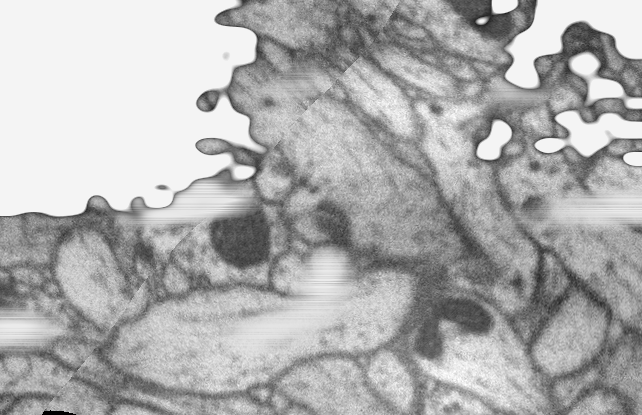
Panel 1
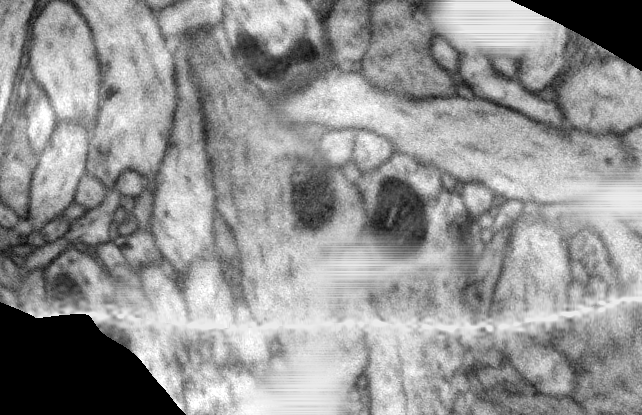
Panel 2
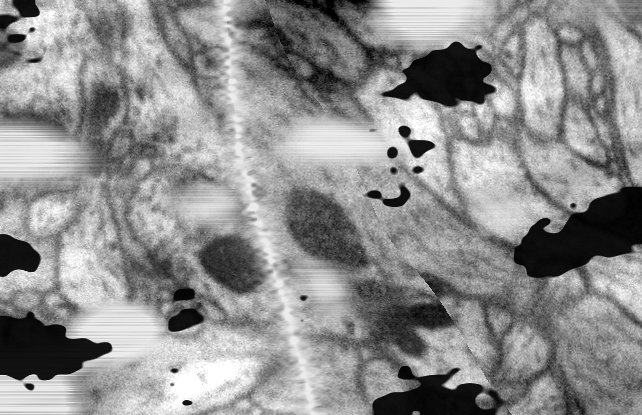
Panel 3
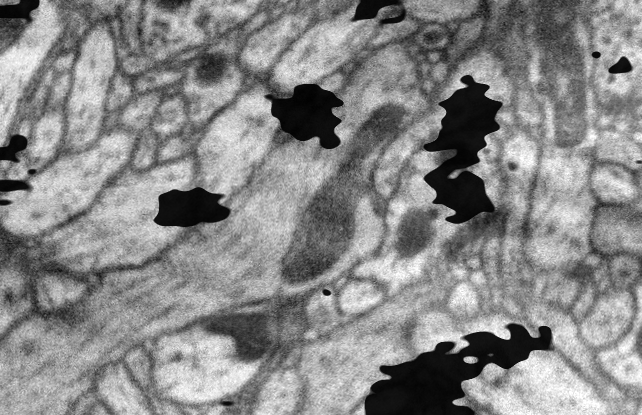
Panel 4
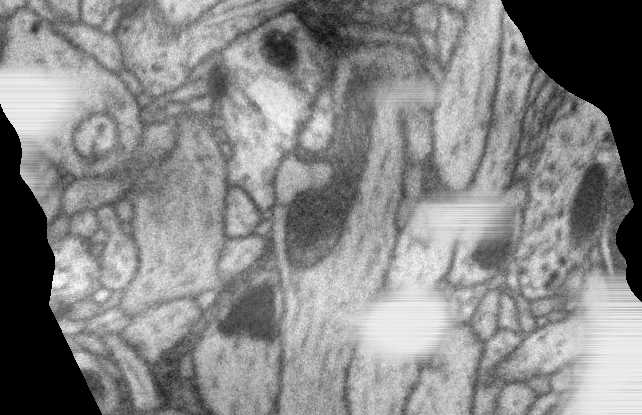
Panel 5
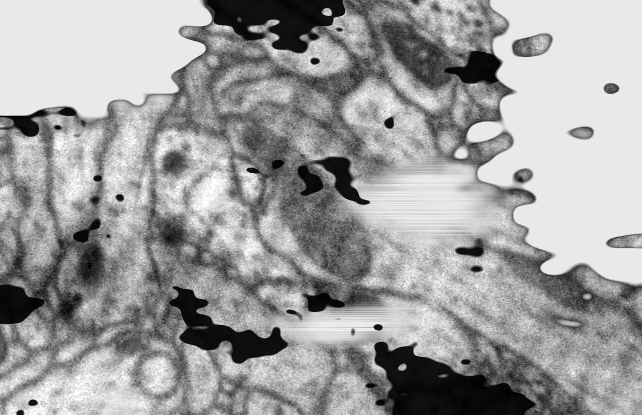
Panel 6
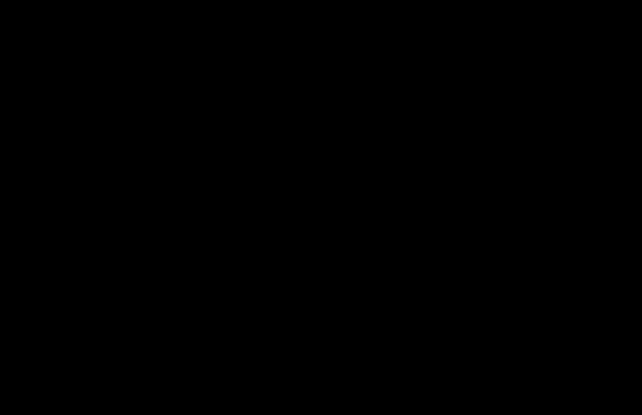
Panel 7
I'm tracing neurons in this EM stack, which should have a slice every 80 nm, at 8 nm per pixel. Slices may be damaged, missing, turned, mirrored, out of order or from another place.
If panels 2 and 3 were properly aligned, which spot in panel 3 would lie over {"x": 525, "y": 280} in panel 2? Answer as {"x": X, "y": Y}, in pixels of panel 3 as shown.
{"x": 101, "y": 278}

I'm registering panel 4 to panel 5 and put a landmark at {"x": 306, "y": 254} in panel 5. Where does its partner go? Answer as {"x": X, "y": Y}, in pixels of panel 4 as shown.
{"x": 293, "y": 267}

